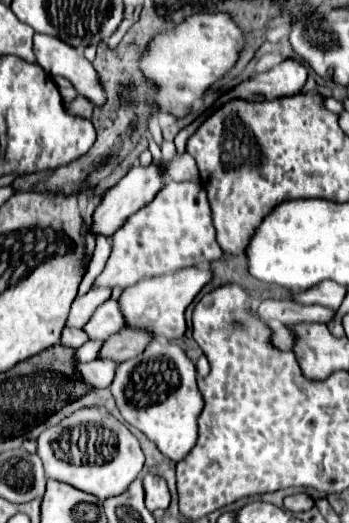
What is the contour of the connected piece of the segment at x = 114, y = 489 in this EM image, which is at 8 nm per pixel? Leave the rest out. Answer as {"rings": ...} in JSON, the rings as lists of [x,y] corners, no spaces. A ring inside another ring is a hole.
{"rings":[[[102,408],[102,418],[96,416],[96,426],[98,426],[98,436],[100,436],[100,440],[96,438],[96,446],[100,446],[100,458],[88,458],[88,462],[80,462],[80,466],[72,466],[72,462],[64,462],[64,458],[56,458],[56,450],[52,450],[52,444],[56,438],[60,438],[64,426],[60,430],[58,428],[54,430],[54,426],[44,430],[38,436],[38,456],[44,462],[46,478],[52,478],[58,482],[68,482],[70,486],[76,486],[78,490],[98,496],[100,500],[122,494],[128,488],[128,484],[140,474],[140,470],[144,466],[144,454],[142,454],[138,440],[134,440],[134,436],[130,438],[132,442],[122,442],[122,436],[128,436],[126,434],[128,430],[118,428],[118,424],[120,422],[114,422],[112,416]],[[114,438],[118,438],[118,442],[114,442]]]}

